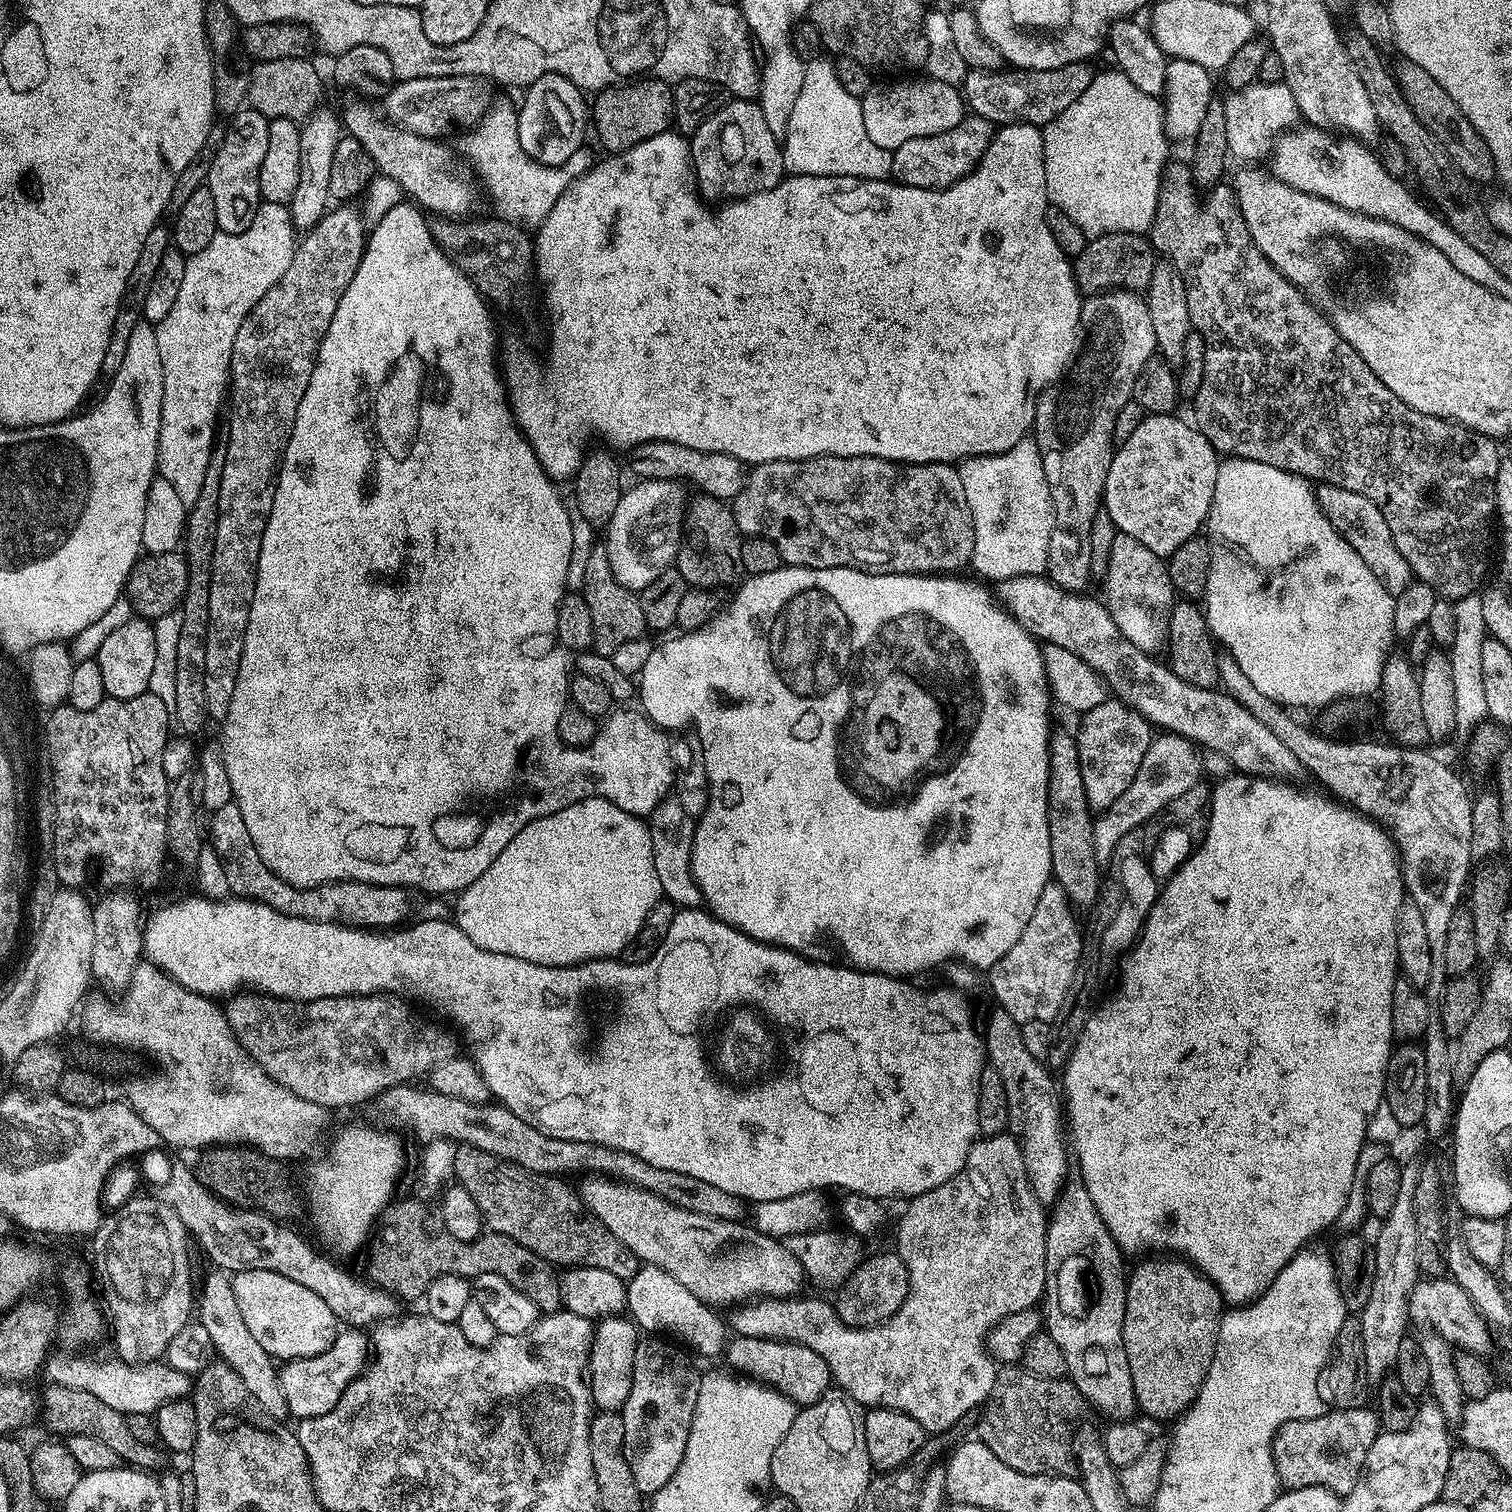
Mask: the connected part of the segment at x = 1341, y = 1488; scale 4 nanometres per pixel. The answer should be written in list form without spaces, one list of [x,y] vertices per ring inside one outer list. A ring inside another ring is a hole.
[[[1340,1406],[1337,1412],[1326,1410],[1318,1418],[1288,1420],[1272,1439],[1272,1457],[1276,1477],[1285,1489],[1322,1486],[1337,1494],[1354,1490],[1364,1471],[1366,1454],[1381,1431],[1377,1413],[1368,1406]]]

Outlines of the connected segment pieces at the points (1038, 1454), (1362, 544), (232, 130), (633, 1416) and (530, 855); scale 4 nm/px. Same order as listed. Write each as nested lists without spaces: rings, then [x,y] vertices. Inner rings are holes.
[[[1023,1366],[1001,1367],[996,1373],[988,1399],[982,1405],[982,1411],[976,1422],[975,1435],[983,1444],[990,1446],[990,1450],[994,1450],[994,1454],[998,1454],[998,1458],[1002,1458],[1006,1466],[1010,1466],[1010,1470],[1018,1470],[1022,1474],[1075,1477],[1078,1472],[1078,1456],[1075,1451],[1071,1452],[1071,1448],[1072,1435],[1076,1432],[1080,1412],[1072,1405],[1075,1400],[1078,1400],[1073,1388],[1074,1385],[1068,1378],[1043,1380],[1030,1374]]]
[[[1320,484],[1318,499],[1320,507],[1327,513],[1334,527],[1344,535],[1346,542],[1350,542],[1350,546],[1354,546],[1358,558],[1362,558],[1362,562],[1370,566],[1374,578],[1378,578],[1378,582],[1382,582],[1388,592],[1401,592],[1406,590],[1408,584],[1413,583],[1412,567],[1406,562],[1406,558],[1402,558],[1402,554],[1398,554],[1398,546],[1394,546],[1390,526],[1382,510],[1378,510],[1378,506],[1370,502],[1370,498],[1354,494],[1354,490],[1336,488],[1333,484]]]
[[[245,106],[227,121],[224,137],[219,137],[214,162],[206,187],[214,198],[214,210],[218,213],[218,229],[226,234],[242,234],[261,206],[260,171],[262,158],[266,158],[266,142],[270,138],[268,117],[251,106]]]
[[[644,1338],[634,1354],[634,1382],[630,1382],[630,1398],[626,1398],[622,1409],[626,1426],[624,1453],[642,1494],[662,1490],[674,1478],[690,1438],[702,1372],[692,1365],[693,1357],[683,1347],[675,1346],[680,1347],[668,1338]]]
[[[595,796],[594,798],[586,798],[582,802],[574,802],[574,806],[566,806],[566,810],[558,810],[554,814],[546,814],[546,818],[538,818],[534,822],[527,824],[522,830],[518,830],[518,834],[514,834],[513,840],[510,841],[510,846],[506,846],[506,850],[502,850],[502,854],[498,854],[498,858],[494,858],[494,862],[490,862],[490,870],[486,870],[486,874],[482,874],[482,878],[478,878],[470,887],[464,889],[463,892],[455,897],[454,922],[464,931],[466,938],[470,938],[470,942],[474,942],[474,946],[482,946],[482,950],[490,950],[494,954],[510,954],[514,958],[522,958],[526,962],[534,962],[538,966],[546,966],[547,968],[569,968],[575,964],[585,964],[591,960],[610,960],[619,957],[621,955],[620,951],[624,947],[625,951],[635,941],[636,935],[642,930],[642,926],[650,914],[650,910],[654,910],[654,906],[661,900],[663,895],[662,882],[658,882],[658,873],[656,867],[654,867],[654,846],[650,846],[650,830],[647,823],[641,817],[614,806],[614,802],[610,802],[601,796]]]

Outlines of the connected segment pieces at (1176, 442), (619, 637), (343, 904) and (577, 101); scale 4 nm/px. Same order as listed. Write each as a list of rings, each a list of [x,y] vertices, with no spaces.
[[[1176,414],[1145,415],[1144,421],[1138,426],[1138,430],[1134,430],[1134,434],[1130,434],[1130,438],[1122,441],[1119,447],[1113,451],[1112,461],[1110,462],[1110,474],[1106,474],[1106,486],[1104,487],[1104,498],[1102,501],[1102,506],[1110,514],[1110,518],[1114,518],[1114,526],[1117,533],[1130,538],[1138,538],[1138,542],[1142,542],[1142,546],[1147,546],[1149,550],[1154,550],[1154,554],[1158,554],[1162,558],[1171,558],[1184,542],[1197,535],[1205,527],[1208,511],[1214,498],[1214,482],[1218,478],[1218,466],[1220,465],[1218,453],[1216,449],[1210,446],[1208,439],[1189,421],[1187,424],[1186,421],[1179,420],[1178,417],[1179,415]]]
[[[602,546],[593,548],[590,562],[586,562],[582,595],[586,598],[586,606],[590,606],[590,614],[594,618],[592,648],[595,651],[604,656],[612,656],[626,642],[639,640],[645,635],[646,625],[642,618],[640,597],[626,586],[622,586],[618,578],[614,578],[614,570],[610,570],[610,558]]]
[[[235,802],[222,806],[210,816],[210,847],[224,861],[226,866],[226,878],[230,878],[230,886],[237,897],[245,900],[259,900],[262,904],[270,905],[274,910],[286,914],[290,918],[306,918],[318,922],[332,922],[333,924],[347,924],[350,928],[362,928],[365,930],[380,930],[399,925],[408,911],[412,908],[412,900],[409,889],[395,888],[394,886],[382,886],[381,884],[367,884],[366,882],[354,882],[353,880],[337,880],[334,884],[319,884],[316,888],[299,888],[293,884],[287,884],[254,850],[254,842],[250,842],[250,830],[246,830],[246,821],[242,819],[242,810],[238,810]]]
[[[548,72],[529,84],[523,93],[524,105],[519,105],[519,136],[524,148],[533,159],[545,164],[559,165],[568,162],[580,148],[586,128],[585,93],[570,78],[556,72]]]

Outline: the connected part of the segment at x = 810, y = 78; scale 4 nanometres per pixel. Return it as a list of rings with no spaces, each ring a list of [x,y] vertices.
[[[830,59],[807,61],[802,91],[790,116],[788,133],[782,138],[784,166],[789,173],[802,176],[863,176],[870,180],[887,180],[892,176],[892,153],[887,152],[866,134],[862,106],[850,90],[842,86]]]

